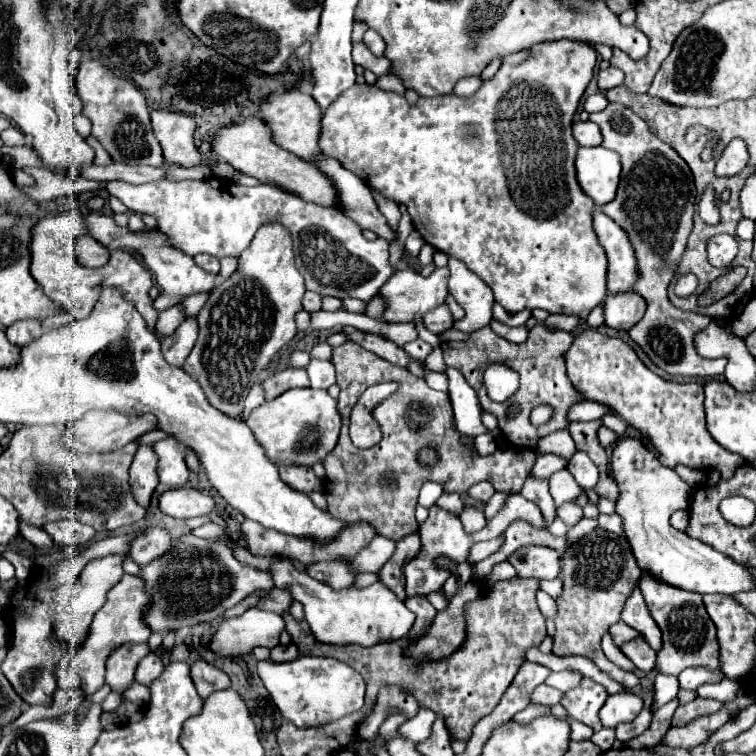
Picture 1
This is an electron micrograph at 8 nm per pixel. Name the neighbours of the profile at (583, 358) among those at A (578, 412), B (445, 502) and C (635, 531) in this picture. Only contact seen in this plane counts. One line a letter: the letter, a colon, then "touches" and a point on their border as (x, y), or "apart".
A: touches (601, 403)
B: apart
C: touches (659, 461)

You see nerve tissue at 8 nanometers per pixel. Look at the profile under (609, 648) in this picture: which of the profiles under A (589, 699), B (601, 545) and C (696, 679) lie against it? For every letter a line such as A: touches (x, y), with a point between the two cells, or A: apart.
A: apart
B: touches (615, 663)
C: apart

